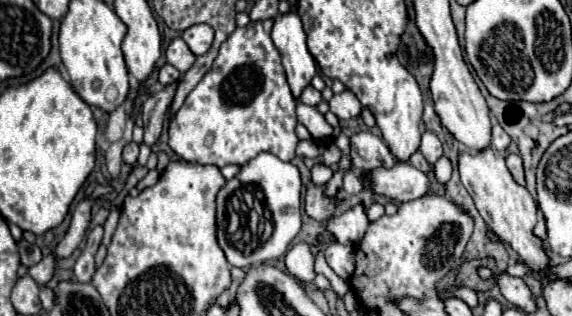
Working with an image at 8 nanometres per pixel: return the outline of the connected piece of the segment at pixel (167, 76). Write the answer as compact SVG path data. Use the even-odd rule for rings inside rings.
M162 65L160 67L160 77L158 77L158 81L162 83L162 85L168 85L168 83L174 83L174 81L178 81L180 79L180 71L176 71L176 67L172 67L172 65Z

